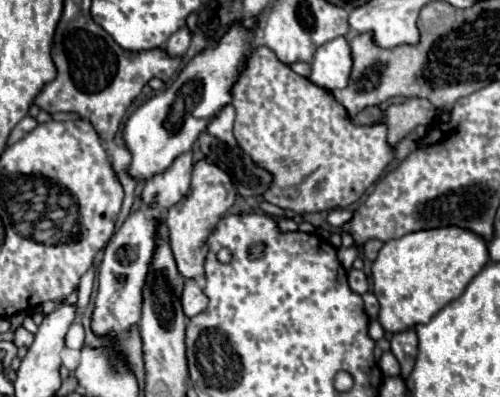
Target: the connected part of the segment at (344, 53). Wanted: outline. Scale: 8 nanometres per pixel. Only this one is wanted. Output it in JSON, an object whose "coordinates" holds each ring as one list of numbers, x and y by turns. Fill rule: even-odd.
{"coordinates":[[336,37,318,47,312,59,310,81,322,89,342,89,348,83,352,69,352,55,348,49,348,41,344,37]]}

